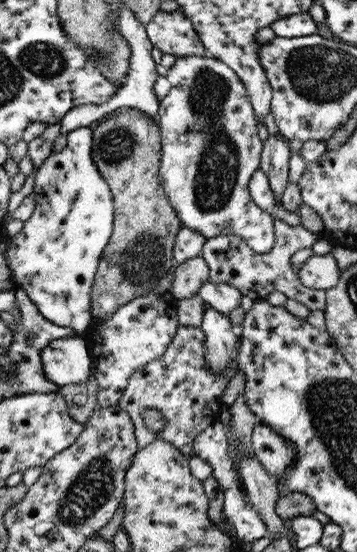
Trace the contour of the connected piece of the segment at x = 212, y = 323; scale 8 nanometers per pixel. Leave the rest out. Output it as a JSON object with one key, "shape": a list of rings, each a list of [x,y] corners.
{"shape":[[[205,304],[203,309],[203,319],[198,326],[205,335],[204,341],[204,360],[215,373],[220,373],[228,363],[236,363],[237,340],[231,332],[231,324],[227,315],[213,310]]]}

